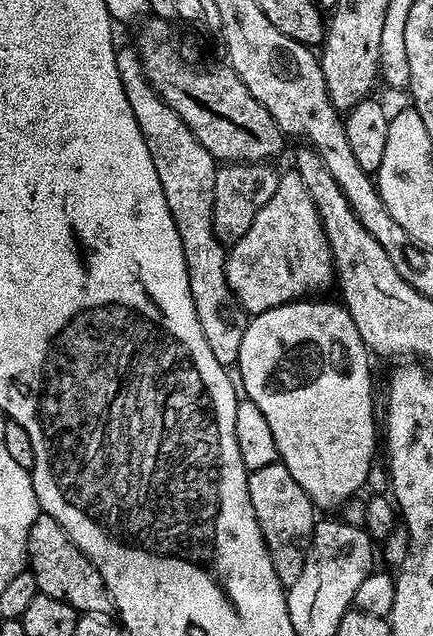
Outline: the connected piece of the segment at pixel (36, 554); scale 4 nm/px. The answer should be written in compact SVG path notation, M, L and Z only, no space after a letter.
M38 515L35 523L31 523L31 531L27 535L27 569L33 573L40 592L51 595L51 599L63 599L63 603L75 607L78 614L110 612L111 598L99 571L83 556L81 549L67 536L54 517Z

